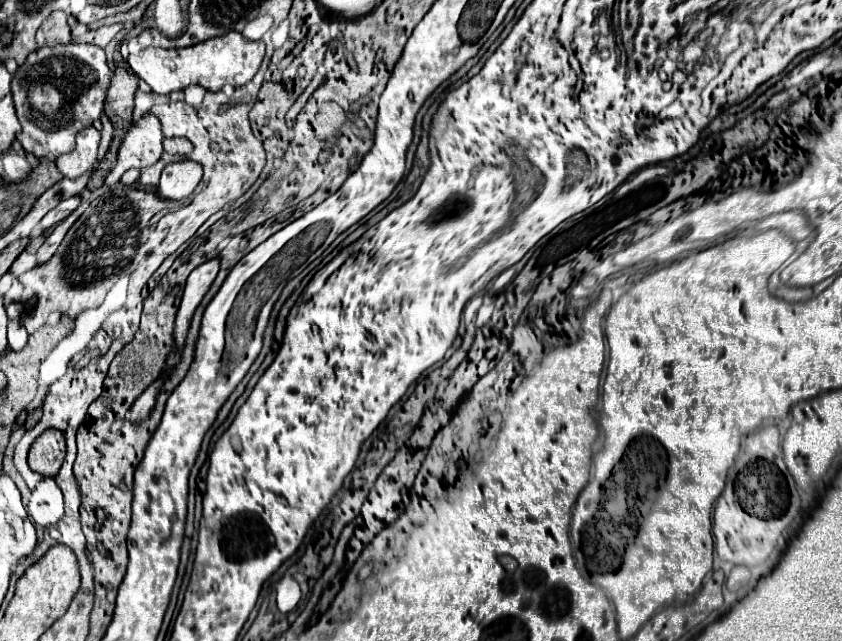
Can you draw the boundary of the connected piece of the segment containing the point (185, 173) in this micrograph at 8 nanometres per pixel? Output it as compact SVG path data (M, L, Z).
M184 158L184 160L168 164L162 170L158 194L162 194L164 198L170 198L170 200L178 200L178 198L192 194L200 180L202 180L200 162Z

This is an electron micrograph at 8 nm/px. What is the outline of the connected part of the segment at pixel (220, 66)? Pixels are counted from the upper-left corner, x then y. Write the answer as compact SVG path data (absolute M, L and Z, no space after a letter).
M228 32L224 36L216 36L206 42L194 44L190 48L170 48L170 50L154 46L144 48L136 54L130 54L128 64L156 94L170 94L174 90L182 90L192 84L198 84L210 92L218 92L226 84L234 88L248 84L258 72L262 58L264 58L262 40L250 42L240 32Z

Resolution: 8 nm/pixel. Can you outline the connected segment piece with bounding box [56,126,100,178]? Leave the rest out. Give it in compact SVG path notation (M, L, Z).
M88 126L76 134L76 148L68 154L56 158L58 170L66 178L78 178L86 170L92 170L96 164L96 152L100 144L100 132L94 126Z

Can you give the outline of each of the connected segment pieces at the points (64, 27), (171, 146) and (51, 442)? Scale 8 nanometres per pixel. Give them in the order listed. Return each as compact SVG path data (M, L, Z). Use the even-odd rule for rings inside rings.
M60 10L52 12L38 28L36 42L38 42L38 46L68 44L70 42L70 26L66 22L66 12L60 12Z
M166 138L164 140L164 150L168 154L176 154L176 156L188 156L192 152L192 144L186 138Z
M46 430L30 448L28 464L42 476L56 476L66 456L66 442L60 430Z

